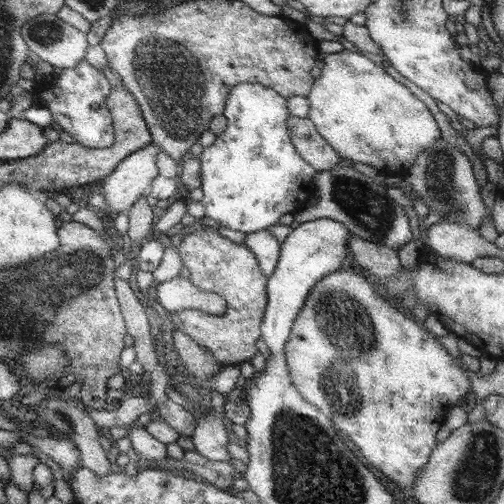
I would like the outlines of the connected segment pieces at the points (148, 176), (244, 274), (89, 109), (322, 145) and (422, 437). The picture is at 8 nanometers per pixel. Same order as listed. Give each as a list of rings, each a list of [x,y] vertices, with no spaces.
[[[155,143],[144,146],[144,148],[126,157],[116,169],[116,172],[103,182],[103,189],[106,190],[104,194],[109,208],[105,211],[105,214],[115,216],[119,212],[128,212],[132,205],[140,198],[140,195],[148,193],[150,183],[159,175],[156,161],[160,151],[162,151],[162,148]]]
[[[212,228],[196,230],[184,235],[178,250],[183,260],[183,266],[186,266],[190,272],[190,281],[204,291],[218,293],[226,301],[226,308],[222,316],[212,316],[212,314],[200,312],[200,310],[178,311],[177,314],[182,320],[181,331],[192,338],[198,346],[208,350],[212,354],[212,358],[216,358],[218,368],[241,366],[244,362],[250,362],[250,358],[259,352],[256,342],[260,340],[260,324],[265,320],[265,312],[268,308],[266,306],[266,274],[261,270],[257,255],[245,244],[232,242]]]
[[[84,59],[76,69],[66,68],[62,74],[51,84],[37,84],[35,91],[46,101],[46,106],[53,114],[53,119],[71,134],[78,143],[87,149],[107,149],[114,146],[117,141],[117,127],[114,114],[108,106],[106,99],[113,92],[108,76]]]
[[[291,114],[289,134],[292,136],[293,144],[302,158],[316,168],[317,173],[338,167],[339,154],[320,135],[308,117],[298,118]]]
[[[347,264],[343,268],[336,270],[336,272],[330,272],[328,276],[324,276],[320,282],[316,282],[310,288],[310,292],[308,292],[308,296],[304,300],[304,306],[302,306],[300,314],[298,314],[296,320],[293,322],[284,352],[286,354],[291,381],[296,384],[302,398],[318,407],[318,410],[322,411],[328,418],[334,418],[334,426],[338,426],[342,432],[346,432],[350,436],[350,440],[360,448],[362,456],[374,468],[386,474],[399,487],[400,491],[411,497],[411,489],[417,484],[417,479],[419,478],[416,474],[429,464],[433,451],[437,448],[436,434],[438,434],[440,426],[444,425],[442,420],[444,420],[444,416],[447,416],[446,412],[448,410],[446,408],[452,408],[456,402],[460,401],[460,396],[464,396],[470,390],[471,382],[467,370],[464,372],[456,364],[456,360],[444,350],[444,346],[436,338],[432,338],[428,332],[424,332],[416,324],[416,321],[412,322],[410,318],[404,316],[404,313],[400,314],[400,312],[396,312],[396,308],[392,308],[388,304],[388,300],[384,300],[380,296],[380,292],[364,276],[348,272]]]

